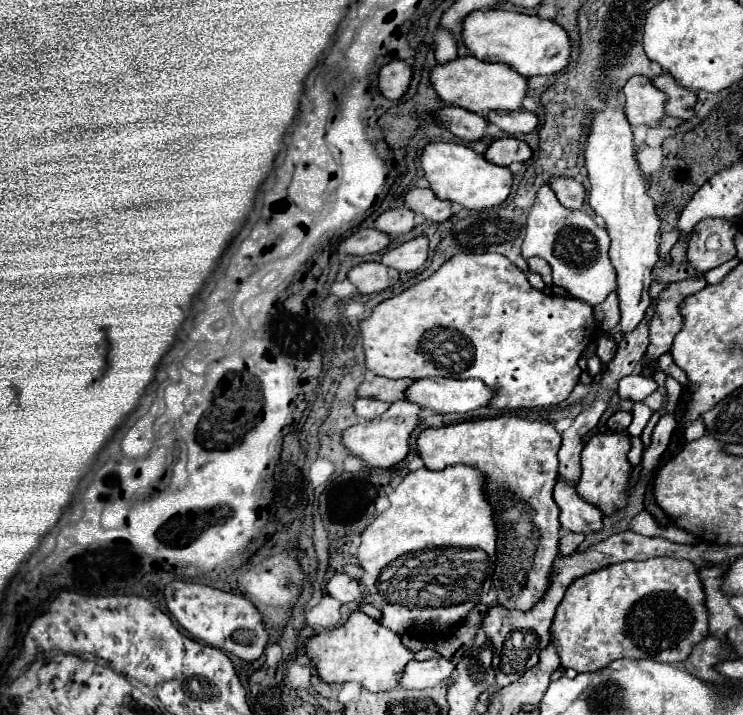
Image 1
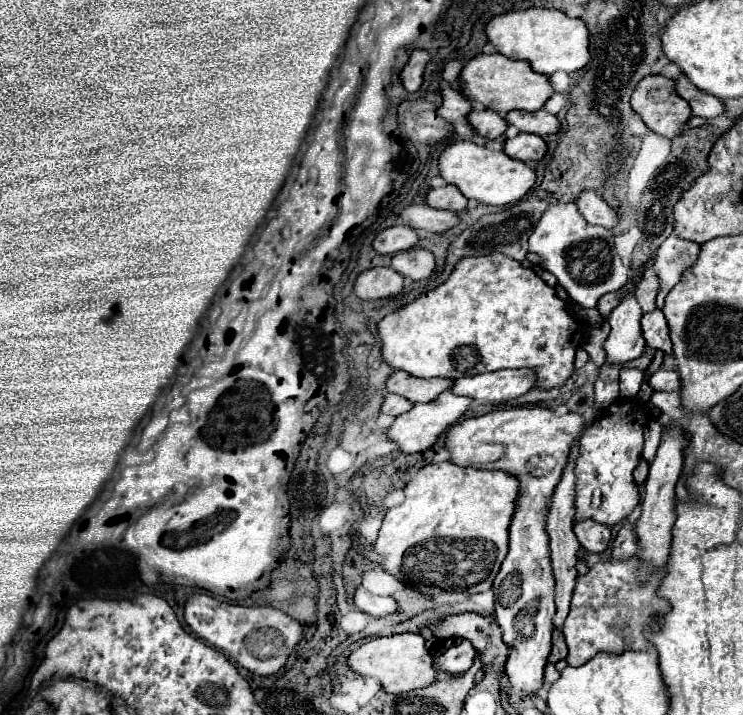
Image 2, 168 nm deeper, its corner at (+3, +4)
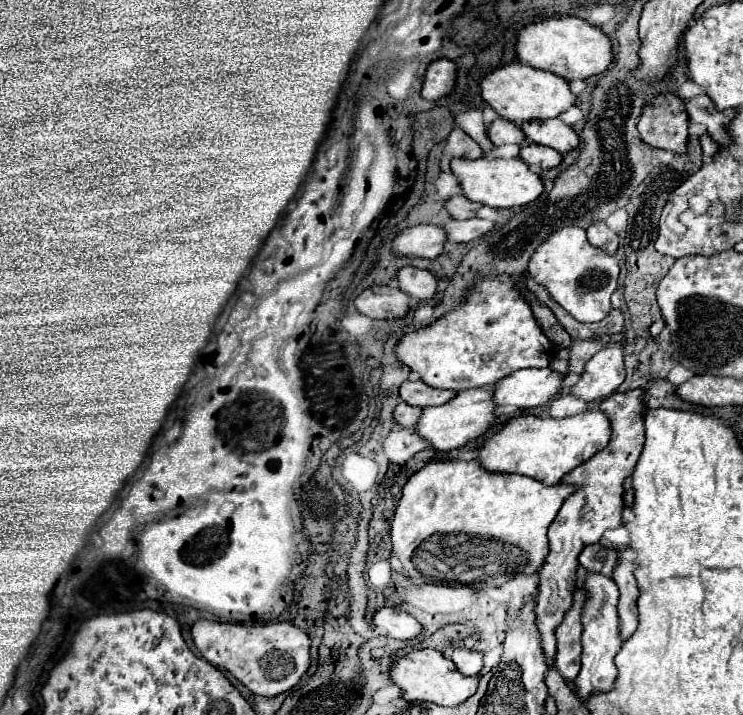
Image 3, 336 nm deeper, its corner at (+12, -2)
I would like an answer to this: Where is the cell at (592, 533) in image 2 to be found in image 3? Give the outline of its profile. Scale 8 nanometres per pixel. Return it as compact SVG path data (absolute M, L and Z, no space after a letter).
M596 543L596 545L584 547L584 551L578 557L578 563L590 573L602 573L610 577L618 559L606 559L606 547Z

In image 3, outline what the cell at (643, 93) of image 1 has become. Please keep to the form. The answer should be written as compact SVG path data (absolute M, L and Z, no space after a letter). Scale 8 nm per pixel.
M672 93L658 95L644 107L638 131L640 137L656 149L686 153L688 113L684 101Z

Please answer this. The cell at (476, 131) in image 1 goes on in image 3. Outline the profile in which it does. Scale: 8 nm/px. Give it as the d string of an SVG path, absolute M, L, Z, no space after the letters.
M498 119L490 125L490 141L498 147L498 145L506 145L506 143L524 143L526 141L526 135L524 131L520 129L520 125L512 123L512 121L506 121L506 119Z

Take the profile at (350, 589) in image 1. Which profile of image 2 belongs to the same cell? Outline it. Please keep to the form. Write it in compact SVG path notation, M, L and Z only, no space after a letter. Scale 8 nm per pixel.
M361 585L355 589L353 605L357 609L361 609L363 613L369 613L369 615L375 615L375 617L381 617L381 615L387 615L387 613L397 611L397 605L395 605L395 601L391 597L373 595L365 587L361 587Z

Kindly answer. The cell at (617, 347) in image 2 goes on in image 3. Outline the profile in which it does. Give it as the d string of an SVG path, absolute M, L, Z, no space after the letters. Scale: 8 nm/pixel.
M620 345L606 347L588 361L578 383L570 387L570 395L584 403L598 401L614 393L624 379L624 349Z

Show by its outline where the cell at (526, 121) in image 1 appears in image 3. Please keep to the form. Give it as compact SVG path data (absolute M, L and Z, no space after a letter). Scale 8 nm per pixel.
M562 119L522 123L522 131L526 133L528 141L552 147L560 153L574 151L580 145L580 135L570 125L566 125Z

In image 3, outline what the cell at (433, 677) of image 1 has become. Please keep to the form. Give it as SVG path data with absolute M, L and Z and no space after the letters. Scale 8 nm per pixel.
M454 647L452 661L456 663L456 667L464 675L476 675L484 667L482 653L480 651L474 651L474 649L466 649L466 647Z

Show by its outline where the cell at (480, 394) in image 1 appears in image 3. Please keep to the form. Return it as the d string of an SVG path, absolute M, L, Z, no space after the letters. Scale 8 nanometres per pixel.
M520 369L496 383L496 403L518 409L542 407L564 387L566 375L552 369Z

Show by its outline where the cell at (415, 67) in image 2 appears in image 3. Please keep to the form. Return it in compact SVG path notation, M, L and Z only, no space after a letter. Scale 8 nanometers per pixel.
M438 59L430 63L424 77L422 97L428 101L438 101L448 97L456 89L456 75L458 75L458 67L450 59Z

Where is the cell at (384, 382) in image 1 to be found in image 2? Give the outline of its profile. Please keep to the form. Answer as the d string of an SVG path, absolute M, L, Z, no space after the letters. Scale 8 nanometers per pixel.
M393 371L389 381L385 383L385 389L389 393L397 393L401 397L405 397L407 401L415 403L427 403L433 401L439 393L447 391L451 385L449 379L421 379L421 377L413 377L405 371Z

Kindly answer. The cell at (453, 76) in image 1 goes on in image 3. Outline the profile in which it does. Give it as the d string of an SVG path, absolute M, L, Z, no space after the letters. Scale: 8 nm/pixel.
M514 61L510 65L504 65L504 67L492 71L490 75L486 75L482 79L480 85L482 85L484 101L490 107L494 107L504 119L508 119L516 125L520 125L524 121L554 119L578 103L578 95L572 93L568 79L564 79L556 73L550 73L550 71L534 69L520 61Z

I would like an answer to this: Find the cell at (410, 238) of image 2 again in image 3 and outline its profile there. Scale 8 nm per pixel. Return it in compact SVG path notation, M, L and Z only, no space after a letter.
M416 225L402 231L394 239L394 249L400 255L408 257L438 257L444 253L448 235L438 225Z

